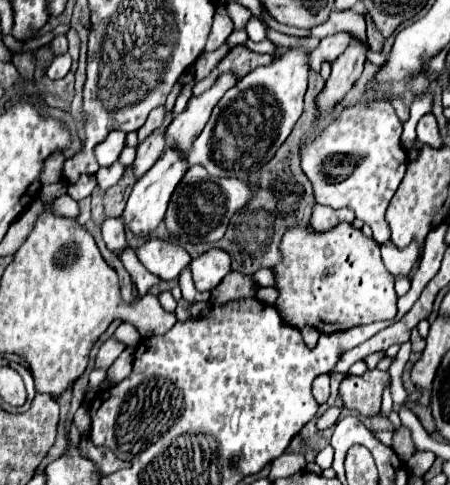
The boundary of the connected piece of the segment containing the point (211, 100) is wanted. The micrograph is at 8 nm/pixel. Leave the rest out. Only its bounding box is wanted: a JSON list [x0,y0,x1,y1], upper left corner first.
[167,71,237,155]

